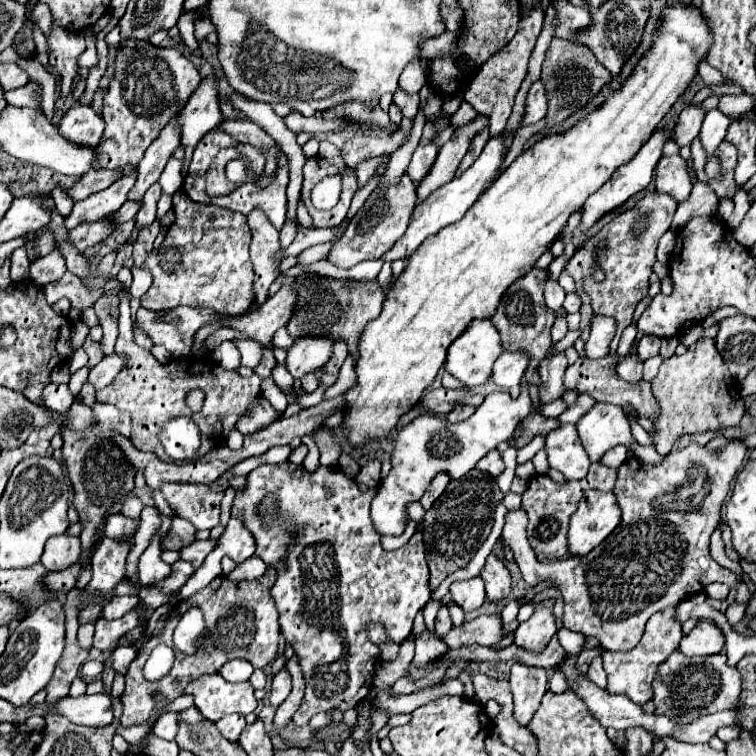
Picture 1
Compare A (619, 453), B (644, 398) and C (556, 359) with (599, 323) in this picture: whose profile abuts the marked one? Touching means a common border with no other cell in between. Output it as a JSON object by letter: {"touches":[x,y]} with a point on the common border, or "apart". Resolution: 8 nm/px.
{"A":"apart","B":{"touches":[596,359]},"C":"apart"}

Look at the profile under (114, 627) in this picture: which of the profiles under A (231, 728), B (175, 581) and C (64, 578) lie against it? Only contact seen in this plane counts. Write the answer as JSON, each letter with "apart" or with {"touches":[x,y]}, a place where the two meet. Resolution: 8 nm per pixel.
{"A":"apart","B":"apart","C":"apart"}

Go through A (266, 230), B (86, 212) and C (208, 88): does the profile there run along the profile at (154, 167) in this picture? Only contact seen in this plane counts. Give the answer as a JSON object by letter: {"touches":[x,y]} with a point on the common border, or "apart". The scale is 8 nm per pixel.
{"A":"apart","B":{"touches":[134,184]},"C":{"touches":[178,129]}}

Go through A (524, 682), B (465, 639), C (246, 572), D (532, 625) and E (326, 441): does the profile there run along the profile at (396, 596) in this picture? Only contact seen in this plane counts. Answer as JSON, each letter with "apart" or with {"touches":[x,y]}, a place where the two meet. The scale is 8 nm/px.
{"A":"apart","B":"apart","C":{"touches":[261,560]},"D":"apart","E":{"touches":[328,466]}}

